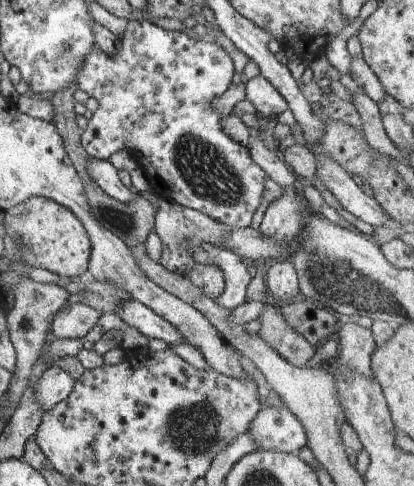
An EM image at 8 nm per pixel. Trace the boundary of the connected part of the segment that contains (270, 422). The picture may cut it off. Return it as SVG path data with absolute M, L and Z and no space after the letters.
M288 407L262 408L252 420L250 435L259 450L297 453L307 444L302 422Z

